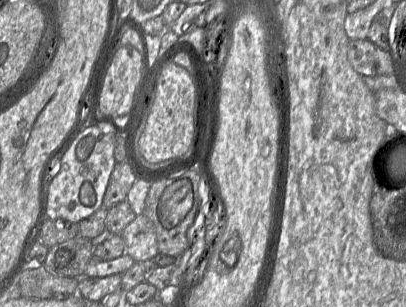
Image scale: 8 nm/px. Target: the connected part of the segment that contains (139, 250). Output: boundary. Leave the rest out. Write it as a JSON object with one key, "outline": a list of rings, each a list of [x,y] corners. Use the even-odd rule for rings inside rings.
{"outline":[[[137,215],[121,233],[125,243],[125,253],[136,262],[153,259],[159,252],[154,226],[144,215]]]}

